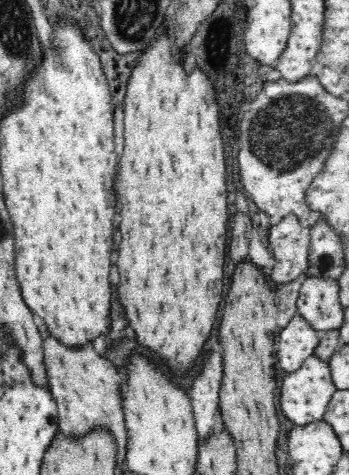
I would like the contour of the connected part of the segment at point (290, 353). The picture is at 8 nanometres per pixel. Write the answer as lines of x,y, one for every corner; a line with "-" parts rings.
297,313
276,341
277,364
285,373
296,371
308,357
315,355
318,344
317,331

